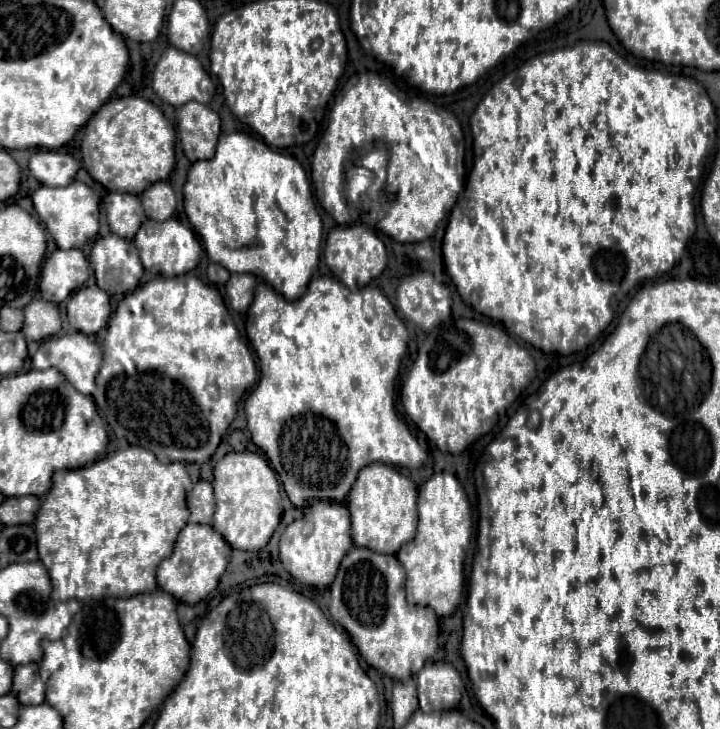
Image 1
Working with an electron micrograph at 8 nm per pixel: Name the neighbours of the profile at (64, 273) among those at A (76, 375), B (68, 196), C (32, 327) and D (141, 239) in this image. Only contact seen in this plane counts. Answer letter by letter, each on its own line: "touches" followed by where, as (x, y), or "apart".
A: apart
B: touches (69, 248)
C: touches (47, 300)
D: apart

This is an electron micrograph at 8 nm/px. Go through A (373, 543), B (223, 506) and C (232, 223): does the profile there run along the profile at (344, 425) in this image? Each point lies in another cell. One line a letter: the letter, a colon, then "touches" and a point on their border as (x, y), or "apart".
A: touches (364, 466)
B: touches (275, 474)
C: touches (284, 296)

